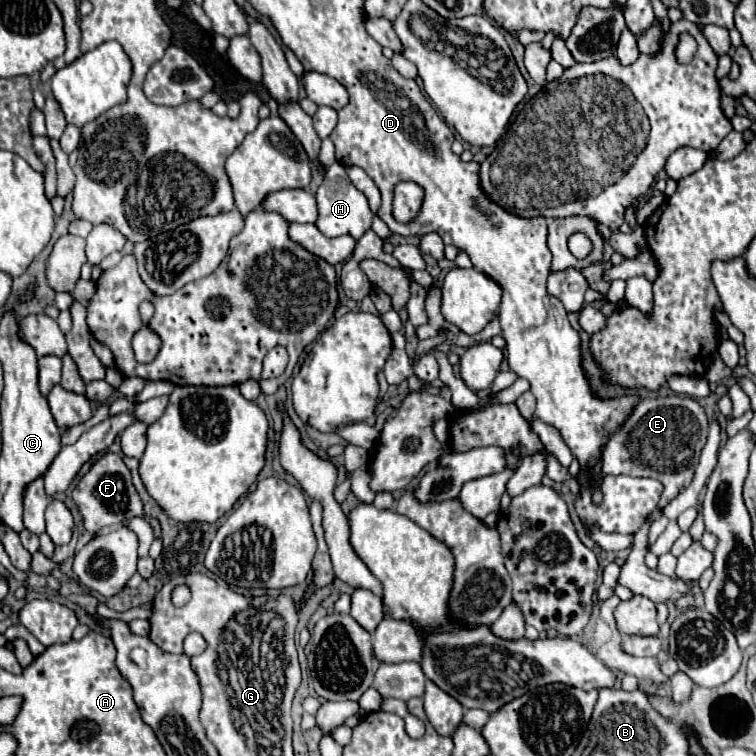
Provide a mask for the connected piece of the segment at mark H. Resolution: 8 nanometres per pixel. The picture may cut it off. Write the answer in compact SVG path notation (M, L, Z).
M333 163L325 171L325 179L321 187L317 189L317 221L315 227L325 235L325 237L339 237L339 235L351 235L353 239L359 239L369 227L371 227L371 209L367 203L367 197L355 189L351 179L345 173L345 167L341 163Z

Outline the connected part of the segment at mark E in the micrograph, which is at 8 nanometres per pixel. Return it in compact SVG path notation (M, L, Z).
M683 395L643 399L629 421L617 431L603 451L601 475L631 475L631 477L653 477L665 485L659 509L663 509L671 499L689 487L697 459L705 445L709 431L709 421L703 407Z

